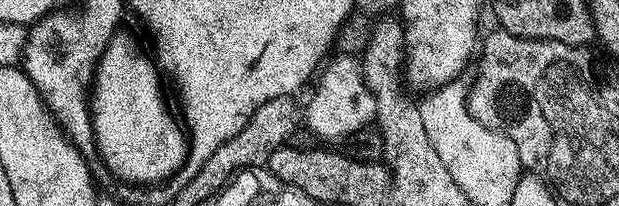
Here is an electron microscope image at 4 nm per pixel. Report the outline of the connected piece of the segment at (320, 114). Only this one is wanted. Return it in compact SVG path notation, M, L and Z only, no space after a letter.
M341 54L330 57L324 63L323 69L316 75L315 83L317 87L313 90L313 95L309 98L309 103L303 106L304 125L318 139L321 138L345 138L352 139L354 134L358 134L364 126L370 125L377 116L377 100L365 79L365 68L360 57L353 54Z

